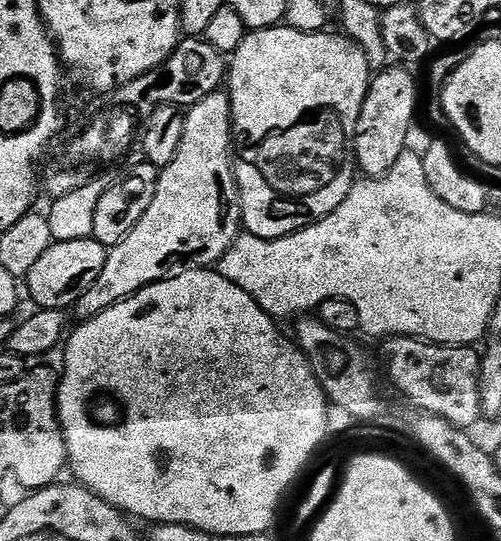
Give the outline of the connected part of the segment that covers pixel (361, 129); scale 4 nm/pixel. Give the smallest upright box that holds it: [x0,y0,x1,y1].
[354,64,418,178]

